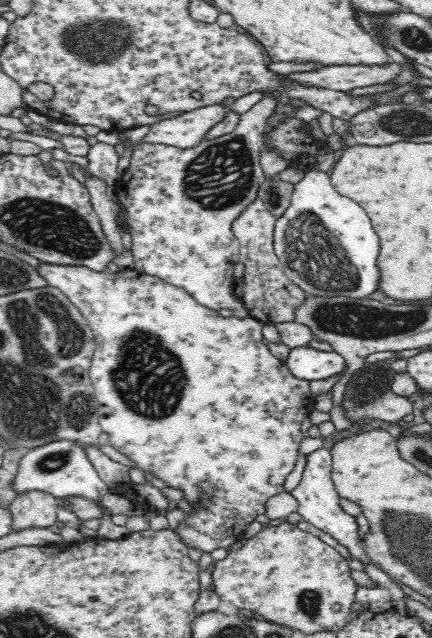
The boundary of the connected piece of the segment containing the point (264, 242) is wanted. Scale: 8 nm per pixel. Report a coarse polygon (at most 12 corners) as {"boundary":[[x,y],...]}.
{"boundary":[[258,198],[232,221],[246,266],[241,301],[292,321],[307,293],[275,253],[277,217]]}

